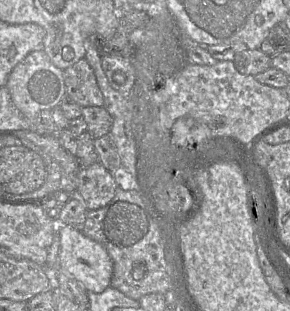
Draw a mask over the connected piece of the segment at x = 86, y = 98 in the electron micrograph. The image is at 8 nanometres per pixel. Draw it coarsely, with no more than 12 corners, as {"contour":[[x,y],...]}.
{"contour":[[85,58],[63,71],[66,95],[81,107],[104,97]]}

